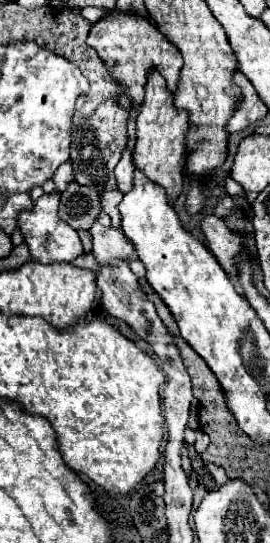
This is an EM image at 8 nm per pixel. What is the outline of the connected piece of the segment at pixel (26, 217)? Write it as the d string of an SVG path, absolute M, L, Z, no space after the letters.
M44 194L42 198L36 200L34 210L30 212L22 212L20 214L20 230L24 234L24 240L30 248L32 260L40 260L40 262L72 262L74 258L78 258L82 254L82 242L78 238L78 232L74 228L70 228L68 224L62 224L58 218L58 202L60 202L60 194Z

